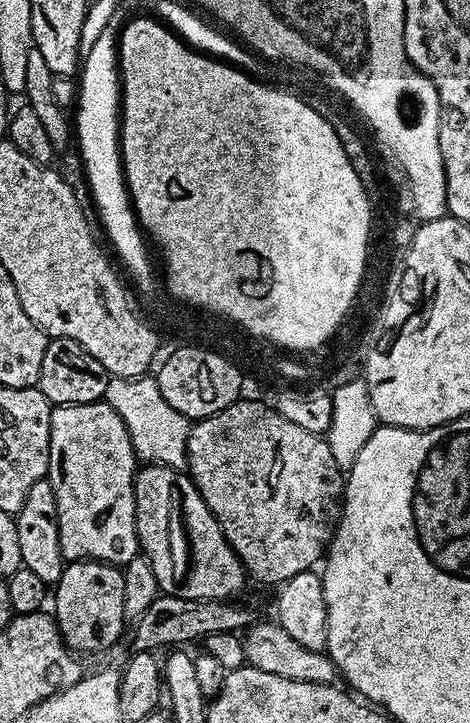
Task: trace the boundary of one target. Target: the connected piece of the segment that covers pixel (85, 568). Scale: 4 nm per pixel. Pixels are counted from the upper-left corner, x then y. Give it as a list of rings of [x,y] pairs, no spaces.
[[[74,560],[65,567],[60,581],[54,585],[56,592],[56,612],[54,619],[60,628],[64,645],[77,654],[83,652],[104,652],[124,632],[126,617],[124,614],[123,571],[115,564],[103,560]]]

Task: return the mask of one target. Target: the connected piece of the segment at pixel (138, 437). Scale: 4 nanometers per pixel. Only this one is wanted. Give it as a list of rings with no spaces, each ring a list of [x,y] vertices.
[[[151,375],[138,376],[135,380],[121,376],[111,377],[104,391],[104,400],[122,418],[130,434],[132,448],[141,461],[164,464],[167,468],[177,470],[185,467],[190,421],[178,414],[178,410],[174,410],[174,406],[170,406],[166,398],[162,398]]]

